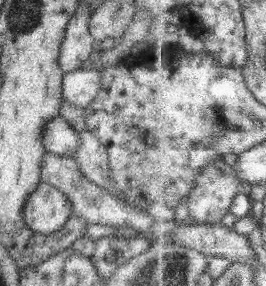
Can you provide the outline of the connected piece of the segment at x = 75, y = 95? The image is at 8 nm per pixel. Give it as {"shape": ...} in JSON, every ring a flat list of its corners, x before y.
{"shape":[[74,69,65,72,61,78,62,101,76,105,83,110,96,96,101,85,101,71]]}

